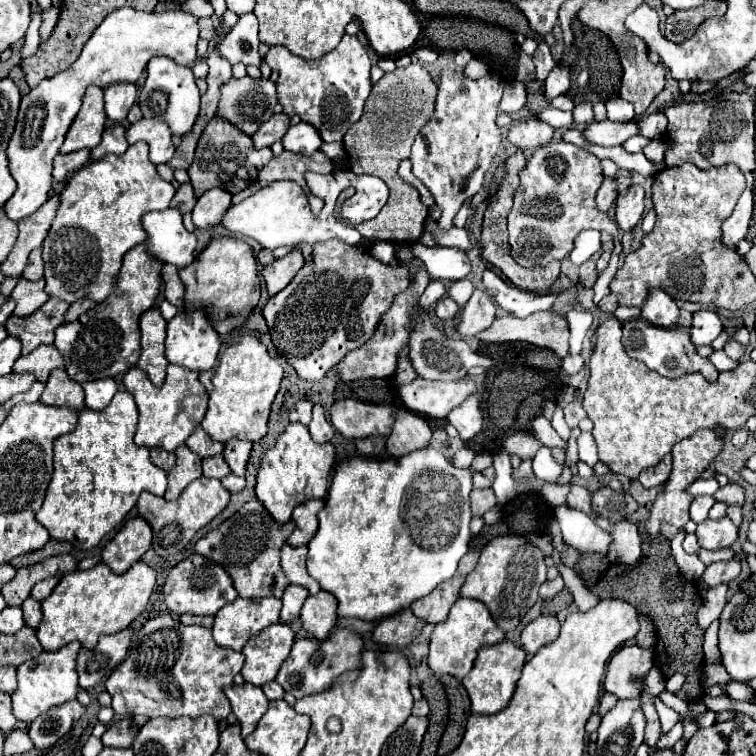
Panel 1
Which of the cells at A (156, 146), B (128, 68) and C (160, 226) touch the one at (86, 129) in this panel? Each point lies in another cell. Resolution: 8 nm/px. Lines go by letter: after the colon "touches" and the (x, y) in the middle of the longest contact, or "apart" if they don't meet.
A: apart
B: touches (78, 113)
C: apart

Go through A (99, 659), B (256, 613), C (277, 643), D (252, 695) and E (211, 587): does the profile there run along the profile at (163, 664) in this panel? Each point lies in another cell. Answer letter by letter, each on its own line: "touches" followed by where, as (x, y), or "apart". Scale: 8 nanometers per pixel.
A: touches (124, 659)
B: touches (222, 645)
C: touches (243, 662)
D: touches (226, 695)
E: touches (172, 614)

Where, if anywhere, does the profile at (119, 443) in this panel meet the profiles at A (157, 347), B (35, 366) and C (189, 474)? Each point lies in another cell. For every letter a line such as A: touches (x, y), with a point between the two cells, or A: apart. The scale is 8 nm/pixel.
A: apart
B: apart
C: touches (166, 484)

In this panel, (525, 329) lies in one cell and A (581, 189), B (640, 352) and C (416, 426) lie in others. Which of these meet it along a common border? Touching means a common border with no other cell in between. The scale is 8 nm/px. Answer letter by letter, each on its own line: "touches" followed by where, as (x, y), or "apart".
A: apart
B: apart
C: apart

